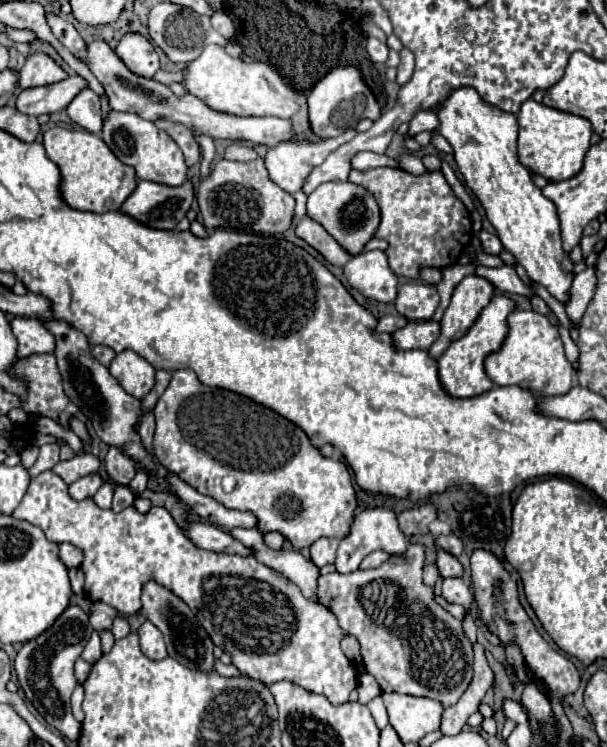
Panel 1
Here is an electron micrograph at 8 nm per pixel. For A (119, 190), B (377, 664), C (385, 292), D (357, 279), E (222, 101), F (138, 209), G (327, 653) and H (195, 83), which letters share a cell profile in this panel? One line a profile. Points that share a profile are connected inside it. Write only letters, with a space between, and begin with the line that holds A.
A
B
C D
E H
F
G

